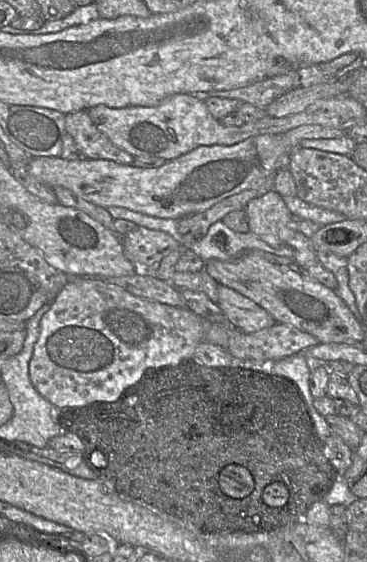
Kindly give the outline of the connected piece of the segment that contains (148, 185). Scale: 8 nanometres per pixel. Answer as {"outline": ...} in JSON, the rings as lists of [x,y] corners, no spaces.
{"outline":[[[259,135],[230,146],[199,146],[157,168],[141,168],[103,159],[66,160],[43,156],[31,159],[29,171],[44,185],[52,189],[67,188],[103,208],[123,207],[152,217],[178,220],[260,186],[269,175],[289,166],[290,155],[282,142],[282,135]]]}

